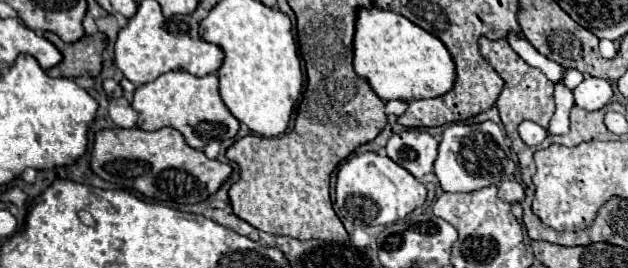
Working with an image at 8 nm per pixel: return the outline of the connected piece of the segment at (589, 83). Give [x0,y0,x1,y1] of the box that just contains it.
[574,76,612,110]

